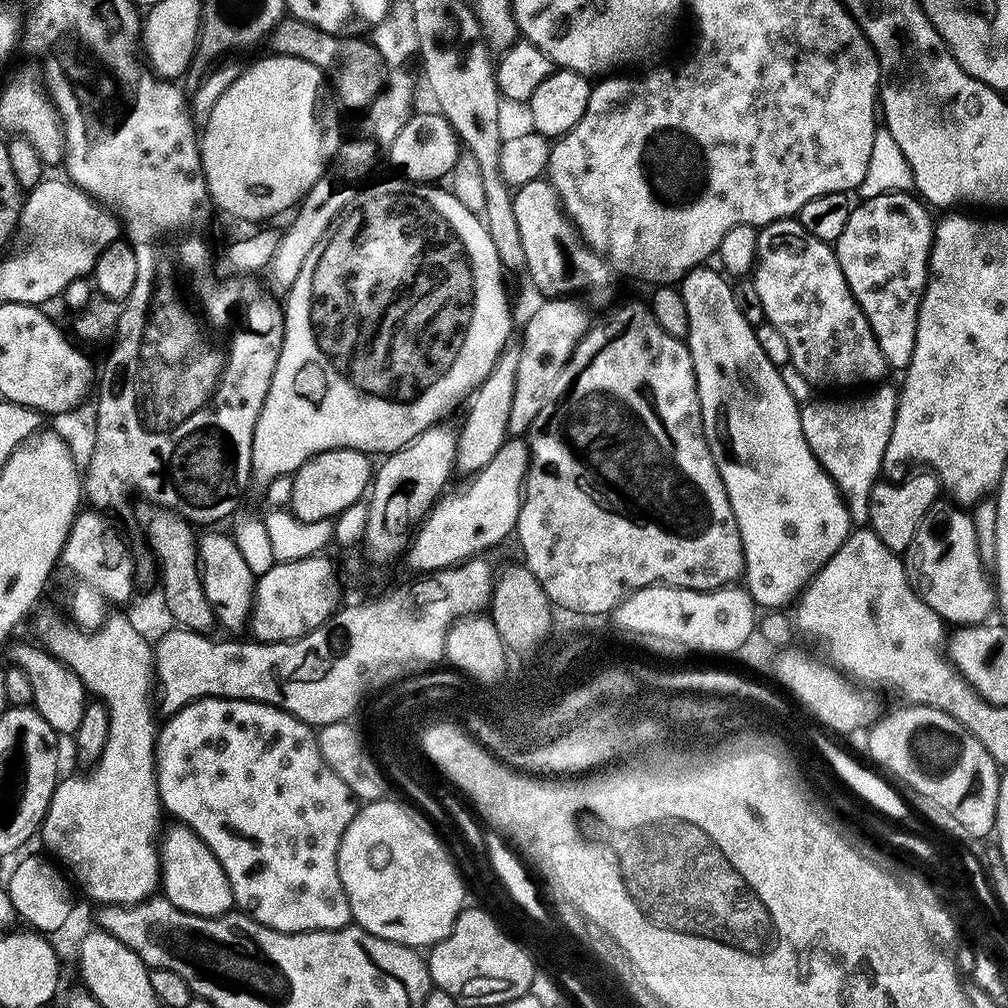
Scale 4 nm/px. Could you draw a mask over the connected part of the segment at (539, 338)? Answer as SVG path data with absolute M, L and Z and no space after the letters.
M548 298L544 305L533 314L524 328L524 341L518 344L520 361L514 386L514 406L510 406L510 422L508 431L513 437L520 438L527 433L528 427L538 418L538 410L548 397L550 386L562 374L566 362L572 357L576 343L593 323L594 317L580 298Z

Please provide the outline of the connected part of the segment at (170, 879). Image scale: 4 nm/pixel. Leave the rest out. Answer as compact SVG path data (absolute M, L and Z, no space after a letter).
M172 822L163 829L158 840L160 850L160 888L163 899L170 901L178 910L199 916L222 916L233 911L232 887L222 870L222 862L214 858L210 846L194 834L186 825Z

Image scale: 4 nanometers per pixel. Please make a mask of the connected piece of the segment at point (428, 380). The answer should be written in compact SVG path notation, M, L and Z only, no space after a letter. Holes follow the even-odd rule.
M399 178L400 180L380 180L372 189L364 188L356 197L352 200L352 205L345 207L343 211L339 213L338 219L331 225L330 231L325 235L322 243L306 258L306 262L302 262L302 270L298 270L298 278L294 278L294 282L286 290L286 296L288 296L288 302L283 303L284 309L284 341L280 347L280 353L278 354L278 366L274 366L274 378L270 382L270 390L266 394L266 402L262 406L262 414L258 414L258 426L254 426L254 446L252 447L252 480L254 484L257 484L260 490L268 488L272 480L279 476L292 476L297 472L302 465L304 465L311 456L316 456L320 452L329 452L331 448L353 448L359 452L366 452L369 454L387 454L389 452L397 452L399 448L405 448L410 441L414 439L418 434L422 434L426 429L432 427L434 424L439 424L445 419L444 416L451 408L456 408L465 398L471 397L472 393L476 391L476 388L484 381L490 374L490 370L494 370L494 366L498 362L498 358L502 355L505 348L509 347L510 341L508 340L512 336L512 308L508 305L508 292L504 289L504 275L506 275L506 269L501 264L498 250L495 249L494 239L488 232L488 226L485 221L481 219L479 215L470 210L466 210L466 206L462 206L462 202L458 202L458 198L454 198L454 194L447 187L433 186L431 183L417 184L415 180L409 180L407 178ZM424 244L430 244L430 246L440 246L440 256L448 256L450 258L450 288L438 288L434 294L428 294L428 296L420 296L420 302L408 302L408 296L404 292L398 292L404 282L410 278L410 272L412 272L412 260L414 256L420 258L422 254L422 248Z

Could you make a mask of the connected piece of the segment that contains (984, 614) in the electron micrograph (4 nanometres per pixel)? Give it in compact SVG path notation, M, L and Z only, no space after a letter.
M947 503L933 504L921 518L914 538L902 556L906 578L918 598L949 625L983 624L997 607L996 589L989 569L980 560L971 515L961 505Z

